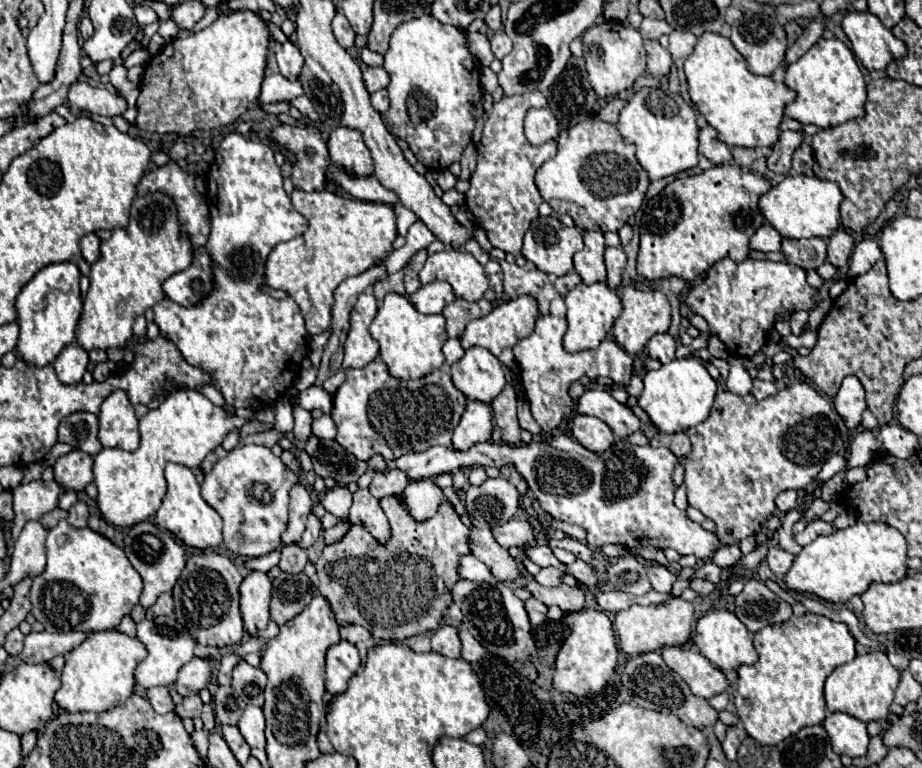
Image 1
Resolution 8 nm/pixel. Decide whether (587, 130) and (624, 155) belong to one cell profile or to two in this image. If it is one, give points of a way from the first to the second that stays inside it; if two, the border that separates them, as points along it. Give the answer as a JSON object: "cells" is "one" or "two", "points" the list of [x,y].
{"cells":"one","points":[[609,136]]}

